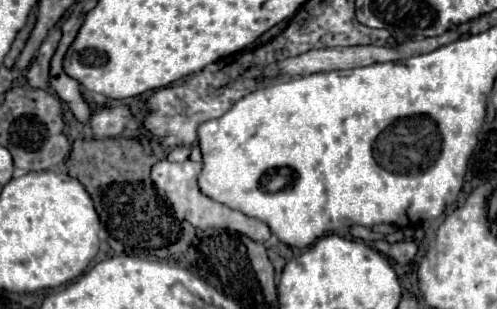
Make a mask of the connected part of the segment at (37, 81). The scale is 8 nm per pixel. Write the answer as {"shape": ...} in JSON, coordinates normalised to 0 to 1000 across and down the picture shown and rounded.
{"shape":[[[109,84],[101,104],[97,104],[97,123],[85,136],[85,149],[76,155],[76,175],[68,188],[68,201],[60,207],[56,220],[56,272],[64,285],[93,285],[97,278],[97,233],[101,233],[101,188],[105,175],[113,168],[113,149],[121,136],[121,117],[125,117],[125,97],[121,84]]]}

